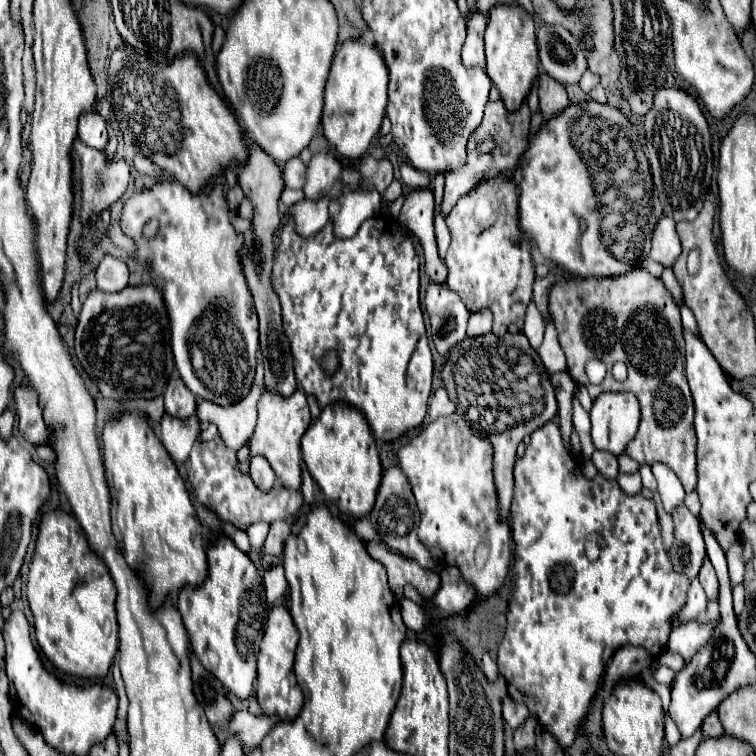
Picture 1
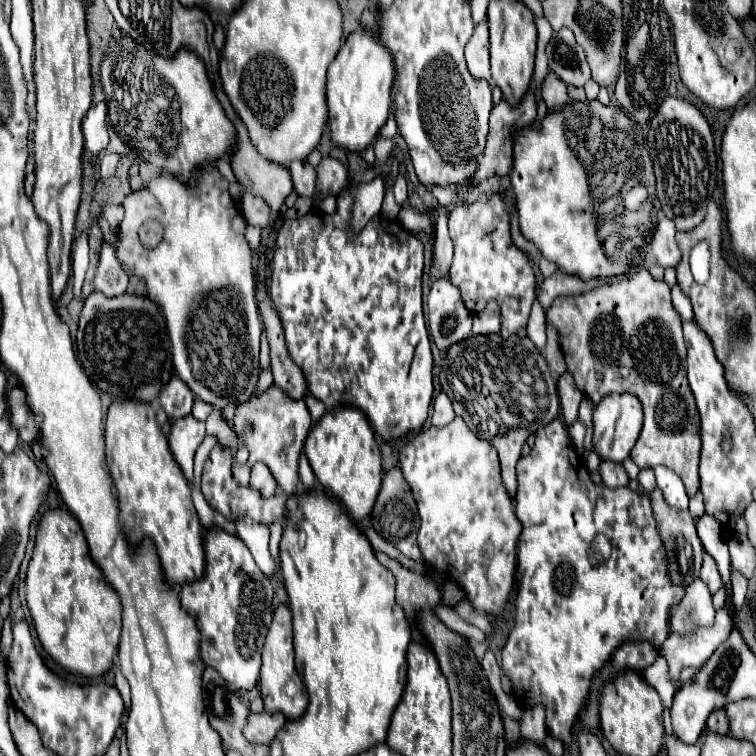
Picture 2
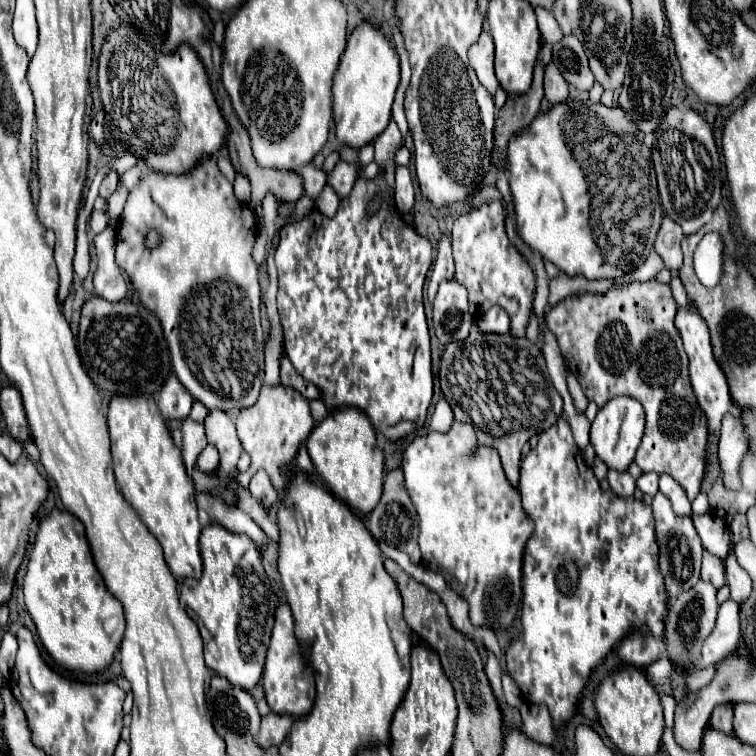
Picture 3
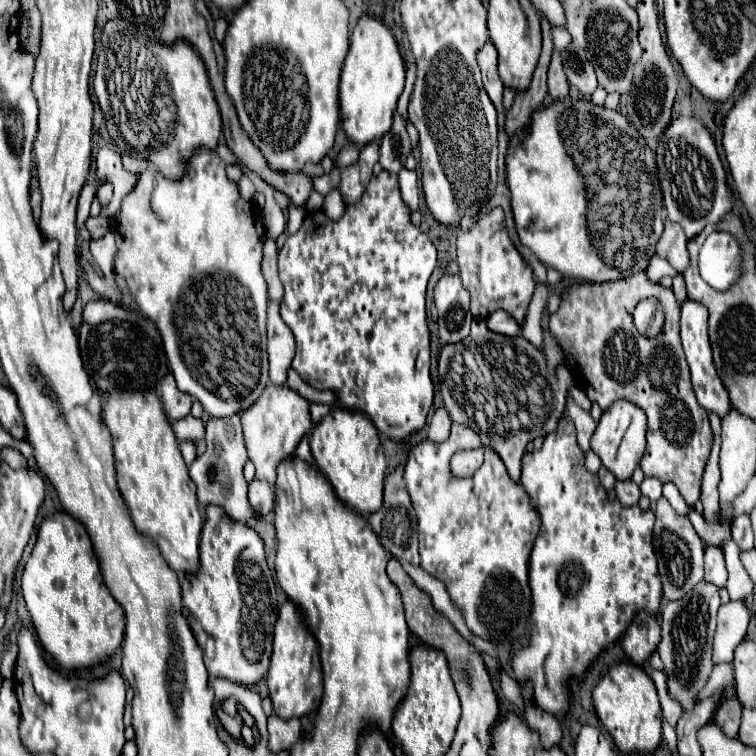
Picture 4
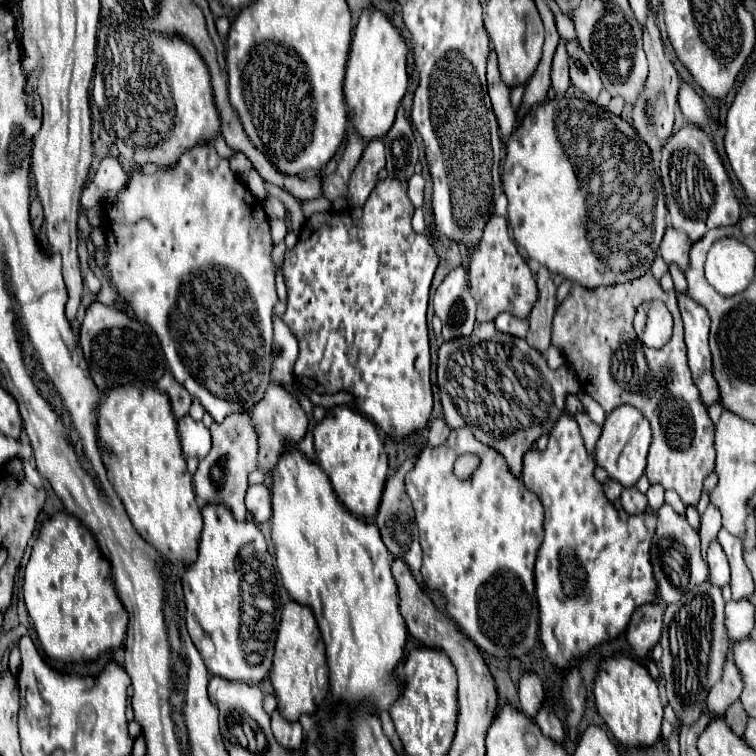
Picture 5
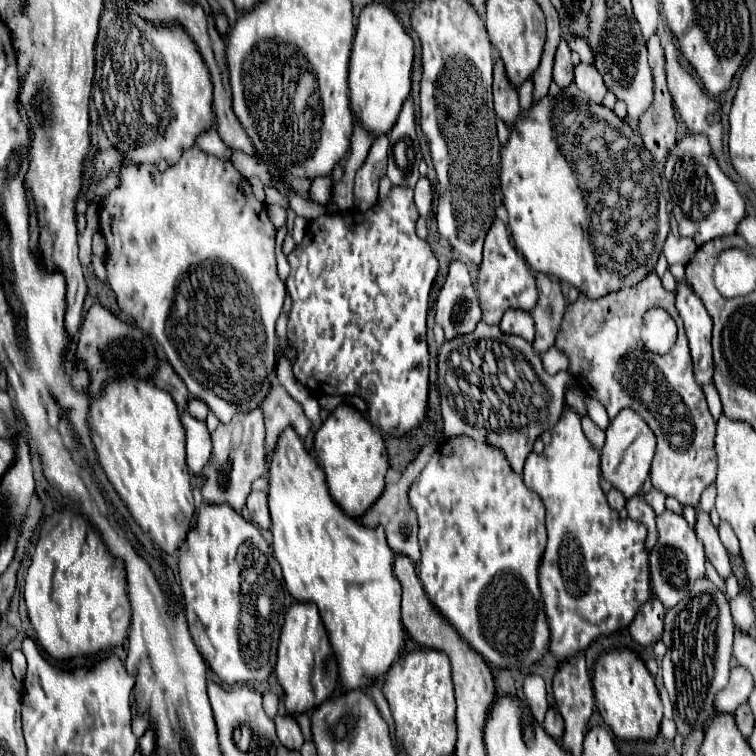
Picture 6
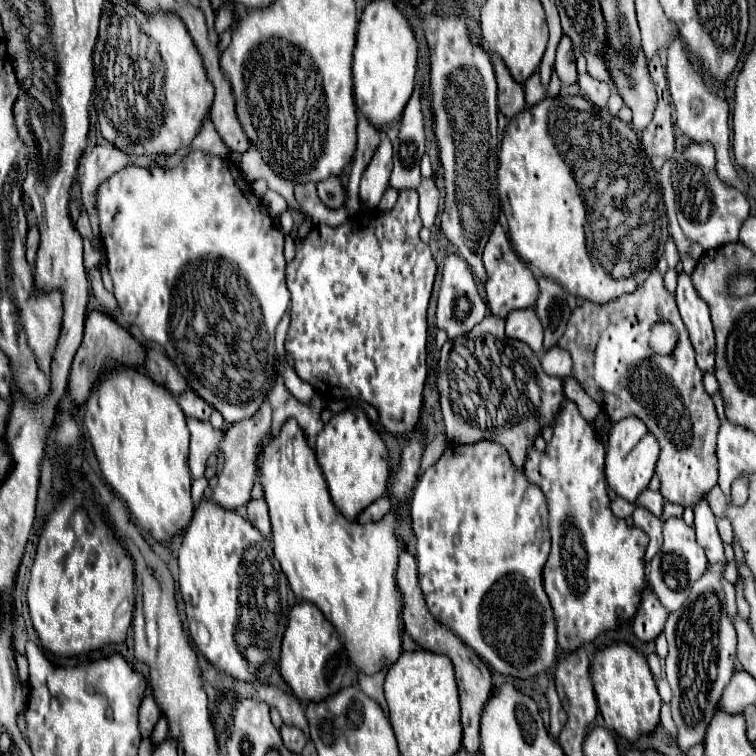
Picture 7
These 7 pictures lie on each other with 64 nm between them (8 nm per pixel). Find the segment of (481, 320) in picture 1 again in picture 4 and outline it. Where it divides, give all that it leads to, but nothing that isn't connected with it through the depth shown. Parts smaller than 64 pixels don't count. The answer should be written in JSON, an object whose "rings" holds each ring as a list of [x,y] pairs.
{"rings":[[[498,310],[492,316],[488,316],[486,322],[488,322],[488,328],[498,334],[504,334],[504,336],[520,336],[522,334],[522,326],[518,326],[516,320],[504,310]]]}

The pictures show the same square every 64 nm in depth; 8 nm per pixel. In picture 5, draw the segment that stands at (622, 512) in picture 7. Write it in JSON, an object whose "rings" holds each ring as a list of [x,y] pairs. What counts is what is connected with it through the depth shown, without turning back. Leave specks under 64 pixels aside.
{"rings":[[[608,480],[608,484],[604,486],[604,492],[606,492],[606,498],[608,498],[612,504],[616,504],[616,502],[620,500],[622,486],[620,486],[618,482],[614,482],[614,480]]]}

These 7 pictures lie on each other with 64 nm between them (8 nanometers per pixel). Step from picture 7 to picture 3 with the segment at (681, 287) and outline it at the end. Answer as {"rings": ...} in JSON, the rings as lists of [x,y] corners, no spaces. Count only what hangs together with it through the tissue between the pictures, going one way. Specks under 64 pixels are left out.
{"rings":[[[694,304],[690,306],[684,306],[678,310],[678,316],[676,316],[676,328],[682,336],[682,342],[684,342],[684,348],[686,348],[686,354],[688,354],[688,360],[690,360],[690,382],[692,382],[692,388],[694,388],[694,394],[696,394],[696,400],[700,404],[700,408],[704,410],[706,418],[708,418],[708,428],[710,432],[712,430],[720,430],[720,422],[726,414],[734,414],[734,416],[740,416],[742,410],[732,402],[730,398],[730,392],[728,392],[728,384],[726,384],[726,378],[724,374],[720,372],[720,366],[716,364],[714,356],[712,356],[712,346],[710,346],[710,334],[708,334],[708,326],[704,324],[704,318],[700,316],[700,312],[696,312]]]}

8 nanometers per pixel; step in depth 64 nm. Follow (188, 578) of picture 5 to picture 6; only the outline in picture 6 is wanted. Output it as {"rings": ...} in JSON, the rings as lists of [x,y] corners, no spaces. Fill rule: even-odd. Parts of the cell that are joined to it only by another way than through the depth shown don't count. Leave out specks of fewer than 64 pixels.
{"rings":[[[202,504],[202,508],[196,512],[196,520],[194,526],[190,528],[184,544],[178,550],[178,574],[180,574],[180,586],[182,586],[182,594],[184,594],[184,604],[186,604],[186,618],[192,640],[198,648],[198,652],[204,656],[204,660],[208,660],[210,668],[218,674],[218,678],[226,684],[234,684],[234,682],[264,682],[274,666],[276,666],[276,648],[278,648],[278,640],[280,640],[280,632],[282,632],[282,624],[284,624],[284,578],[282,578],[282,570],[268,546],[268,542],[264,540],[262,532],[248,520],[244,520],[236,510],[232,510],[228,504]],[[268,598],[268,614],[262,614],[256,610],[256,600],[266,600]]]}

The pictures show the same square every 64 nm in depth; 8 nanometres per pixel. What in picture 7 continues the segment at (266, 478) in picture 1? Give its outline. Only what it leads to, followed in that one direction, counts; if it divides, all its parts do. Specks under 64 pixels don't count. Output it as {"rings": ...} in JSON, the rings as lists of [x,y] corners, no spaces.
{"rings":[[[250,500],[248,502],[248,520],[252,522],[252,526],[256,530],[260,530],[260,534],[264,538],[270,538],[270,518],[268,518],[268,506],[266,502],[260,500]]]}

